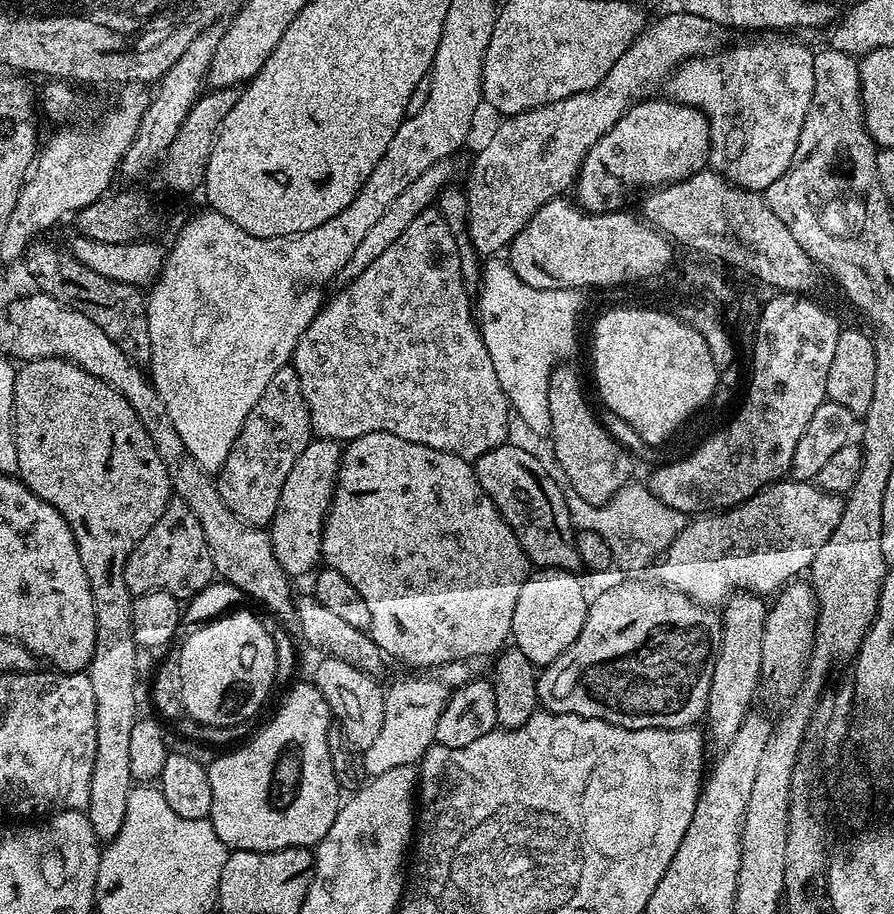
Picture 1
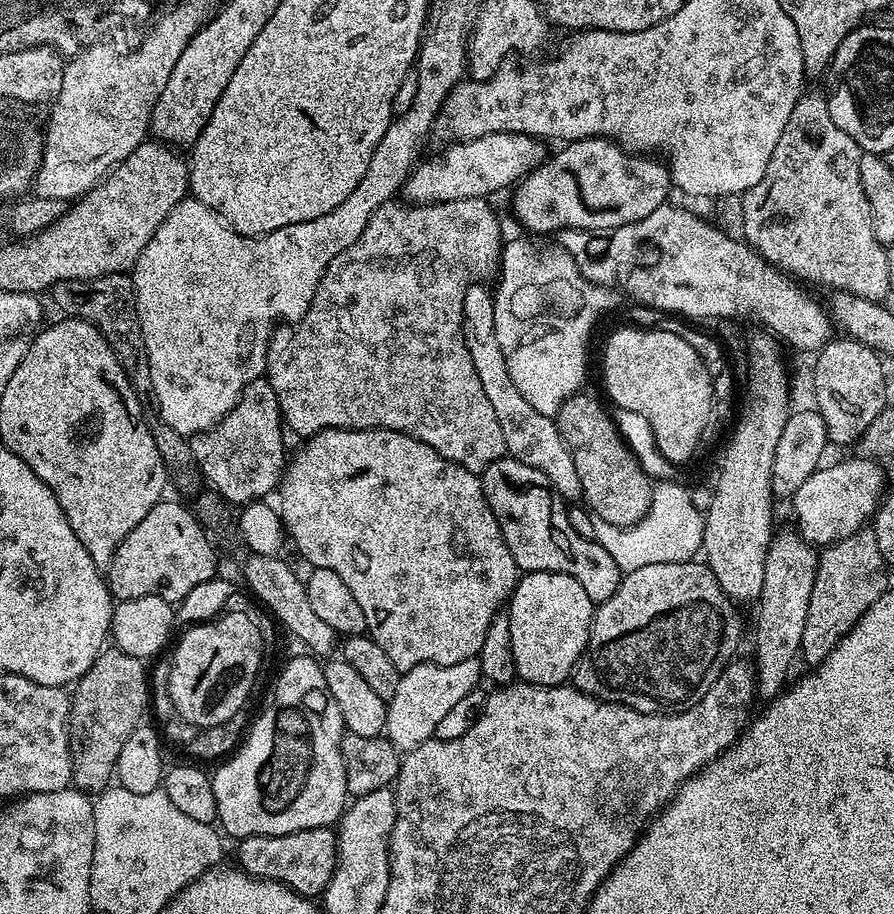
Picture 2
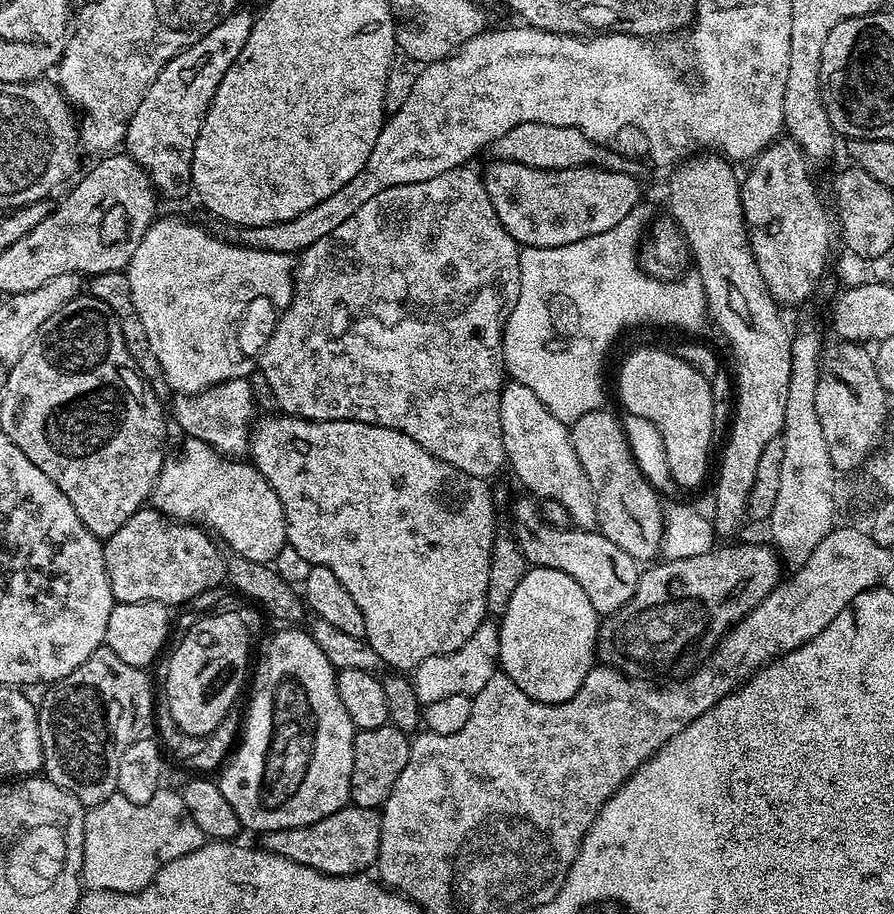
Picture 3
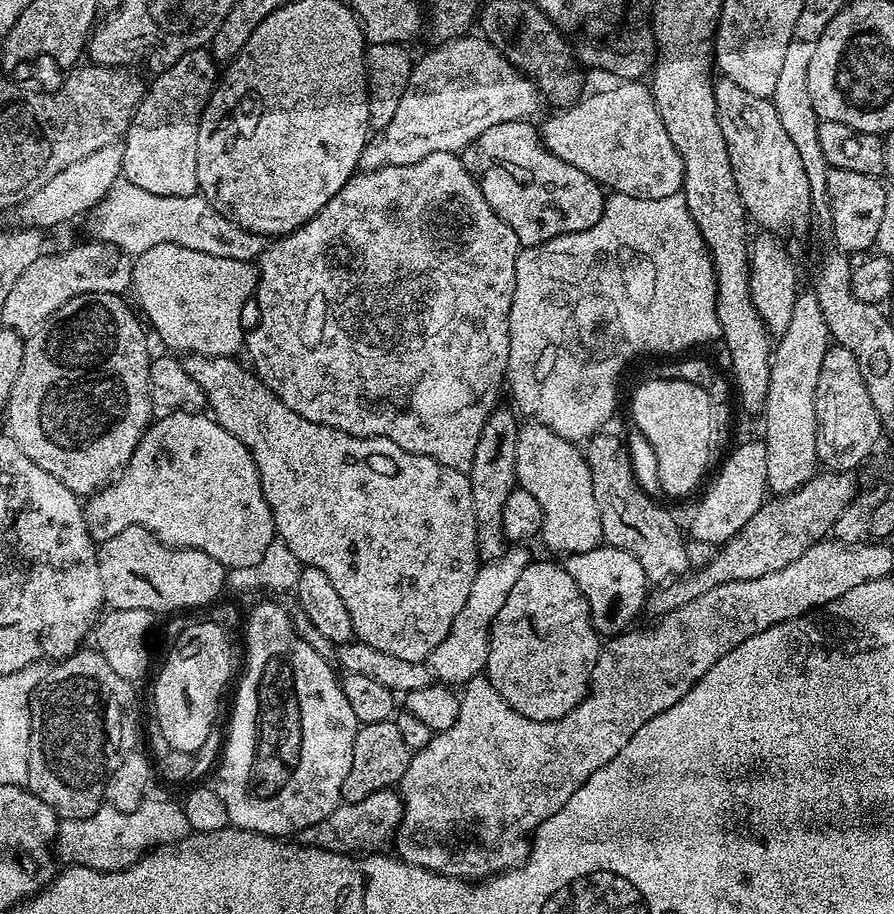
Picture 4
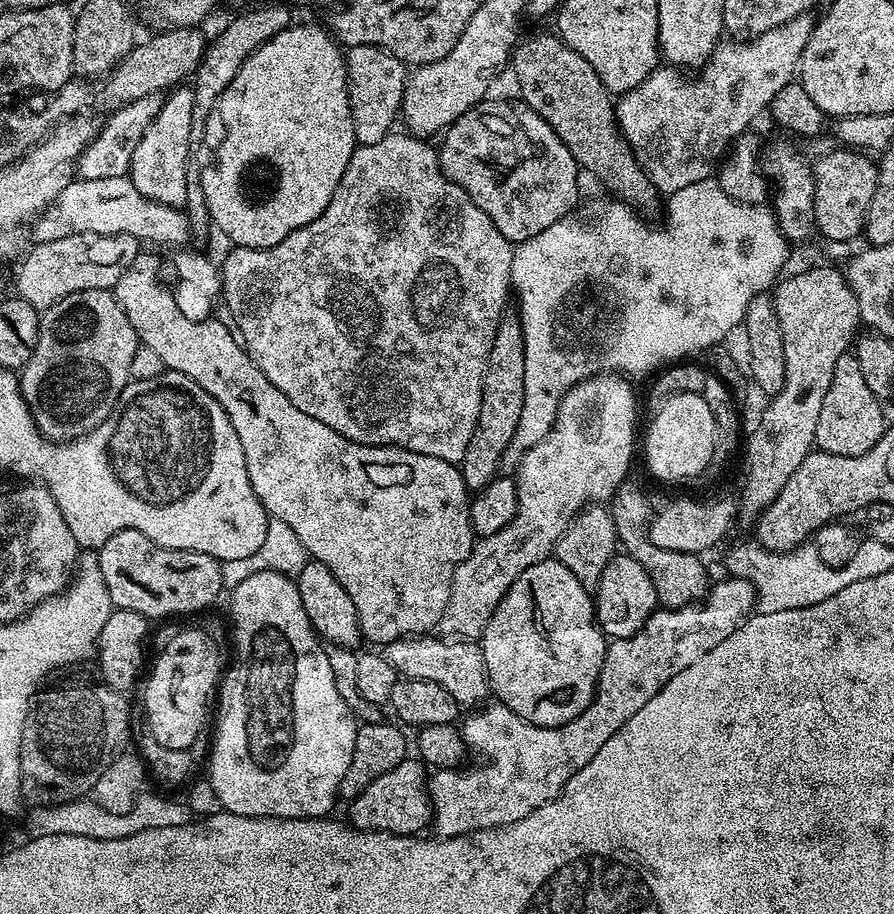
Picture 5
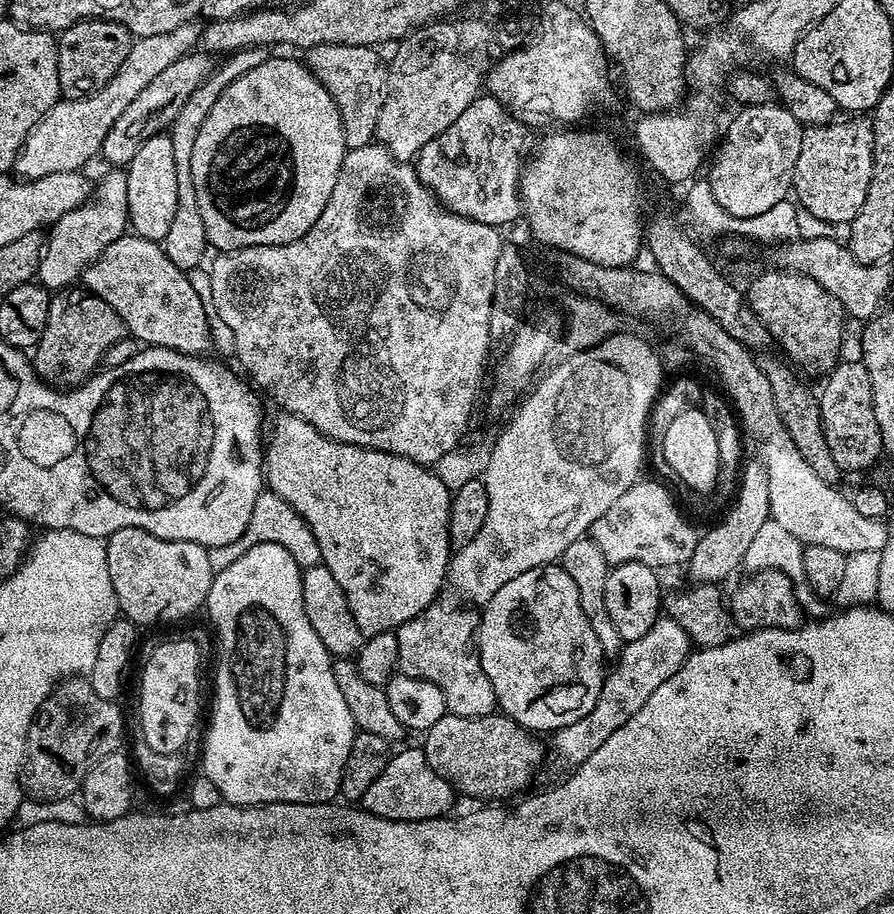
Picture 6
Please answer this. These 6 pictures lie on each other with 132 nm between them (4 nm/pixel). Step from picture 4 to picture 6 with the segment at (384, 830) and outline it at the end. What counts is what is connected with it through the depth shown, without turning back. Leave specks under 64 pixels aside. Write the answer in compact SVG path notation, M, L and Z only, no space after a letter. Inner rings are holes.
M423 747L404 748L388 761L386 770L378 774L362 801L363 811L383 820L438 820L449 815L452 803L458 800L452 787L426 762Z

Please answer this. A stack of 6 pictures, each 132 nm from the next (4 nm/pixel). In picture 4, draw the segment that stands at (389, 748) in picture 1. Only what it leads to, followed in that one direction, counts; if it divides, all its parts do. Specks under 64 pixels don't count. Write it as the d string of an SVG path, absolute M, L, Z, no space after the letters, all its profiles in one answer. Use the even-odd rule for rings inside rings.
M509 547L497 560L481 563L476 569L474 586L470 586L466 606L462 606L458 618L454 618L450 634L446 634L443 642L427 658L426 663L437 681L449 686L463 686L487 669L488 635L492 632L492 624L498 618L498 610L502 610L506 603L510 590L514 590L514 582L518 582L522 570L526 570L530 562L530 556L524 548L526 547Z

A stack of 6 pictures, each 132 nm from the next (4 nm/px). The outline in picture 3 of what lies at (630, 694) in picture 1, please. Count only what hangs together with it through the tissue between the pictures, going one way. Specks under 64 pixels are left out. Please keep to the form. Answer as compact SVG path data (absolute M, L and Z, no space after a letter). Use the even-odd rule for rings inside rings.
M771 543L720 547L713 547L706 554L694 554L694 558L664 560L645 567L638 578L634 598L617 612L601 619L600 632L596 635L597 661L633 678L684 678L695 672L704 663L705 654L716 651L717 644L732 625L750 614L750 610L754 610L754 606L758 606L758 602L762 602L762 598L766 598L782 579L782 561Z

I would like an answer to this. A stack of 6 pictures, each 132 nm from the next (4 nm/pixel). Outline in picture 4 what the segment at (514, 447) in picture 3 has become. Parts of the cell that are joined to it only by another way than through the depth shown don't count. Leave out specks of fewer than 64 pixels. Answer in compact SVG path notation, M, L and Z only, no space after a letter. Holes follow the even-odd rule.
M523 423L519 430L516 462L517 485L540 504L543 512L540 540L558 556L582 553L603 543L601 515L594 499L592 469L573 441L562 439L544 424Z

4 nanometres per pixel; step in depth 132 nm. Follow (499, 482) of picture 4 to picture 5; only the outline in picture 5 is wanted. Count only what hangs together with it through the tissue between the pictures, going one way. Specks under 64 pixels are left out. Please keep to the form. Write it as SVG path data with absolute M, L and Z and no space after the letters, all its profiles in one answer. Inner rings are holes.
M505 314L494 336L494 346L490 346L490 358L486 358L486 374L482 378L482 406L478 410L476 429L459 465L464 484L469 490L487 487L501 471L500 459L505 459L510 442L514 438L514 430L518 430L518 418L522 418L525 374L520 317L516 314Z

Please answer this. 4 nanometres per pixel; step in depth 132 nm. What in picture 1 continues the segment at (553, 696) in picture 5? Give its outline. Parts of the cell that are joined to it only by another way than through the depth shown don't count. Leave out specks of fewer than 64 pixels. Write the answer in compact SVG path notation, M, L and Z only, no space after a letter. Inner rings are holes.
M544 570L536 575L525 582L522 594L518 594L511 639L514 641L515 651L526 654L532 664L547 666L576 641L578 634L582 634L590 596L589 593L584 593L583 582L571 571Z

